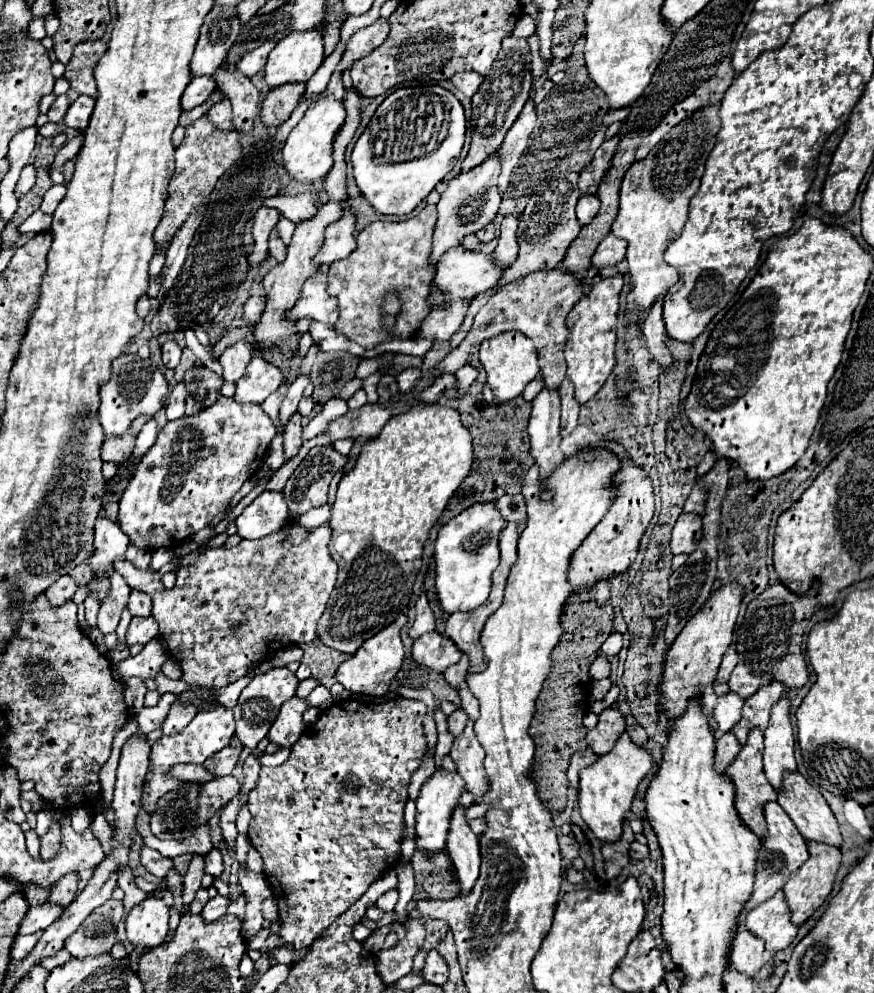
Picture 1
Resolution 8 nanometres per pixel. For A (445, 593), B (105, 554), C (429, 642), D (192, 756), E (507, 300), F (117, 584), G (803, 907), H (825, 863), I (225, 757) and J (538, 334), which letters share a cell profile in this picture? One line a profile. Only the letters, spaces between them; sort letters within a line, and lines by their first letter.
A
B
C
D
E J
F
G H
I

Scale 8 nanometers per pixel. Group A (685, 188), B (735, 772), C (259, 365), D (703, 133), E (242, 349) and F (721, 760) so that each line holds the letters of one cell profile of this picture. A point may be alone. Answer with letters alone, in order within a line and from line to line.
A D
B
C
E
F

